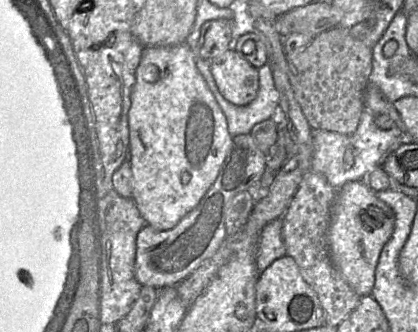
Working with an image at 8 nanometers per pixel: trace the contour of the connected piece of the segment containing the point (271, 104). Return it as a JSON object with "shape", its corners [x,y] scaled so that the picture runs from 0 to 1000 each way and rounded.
{"shape":[[[469,172],[469,205],[533,337],[553,413],[596,401],[610,373],[646,358],[667,337],[667,286],[653,250],[651,208],[641,190],[615,208],[620,265],[612,292],[581,319],[560,316],[529,286],[505,220],[502,184]]]}

